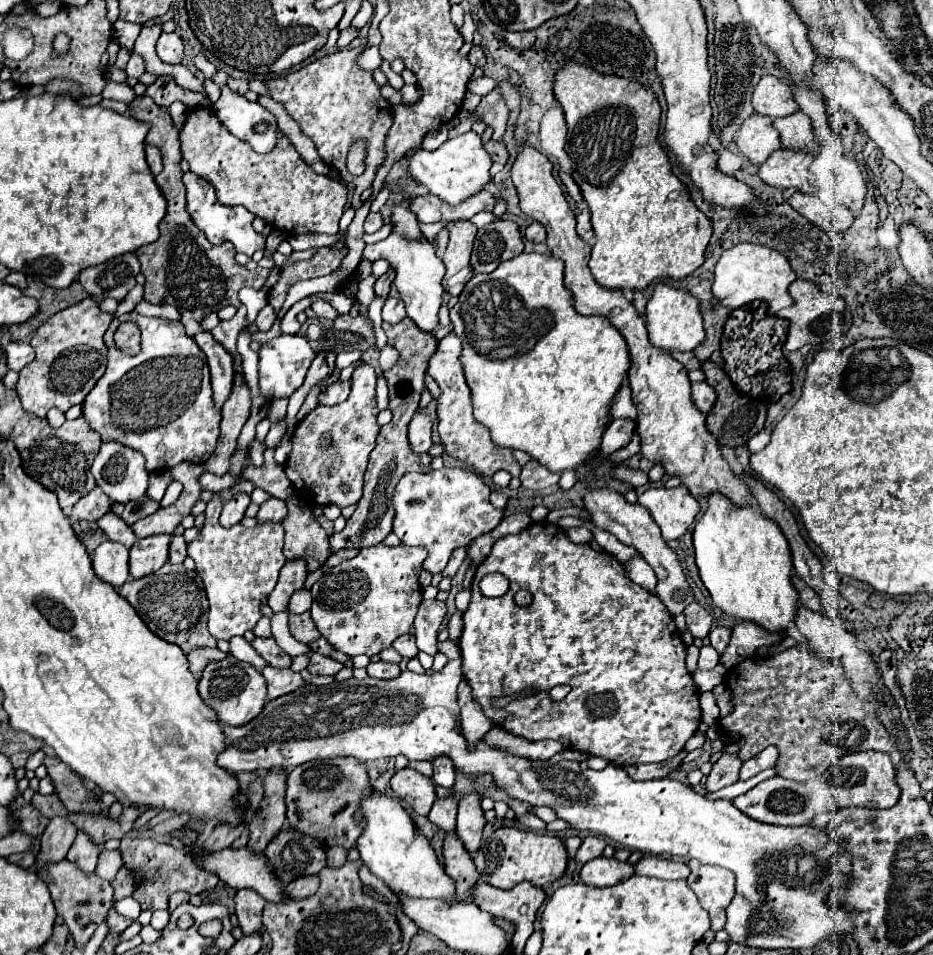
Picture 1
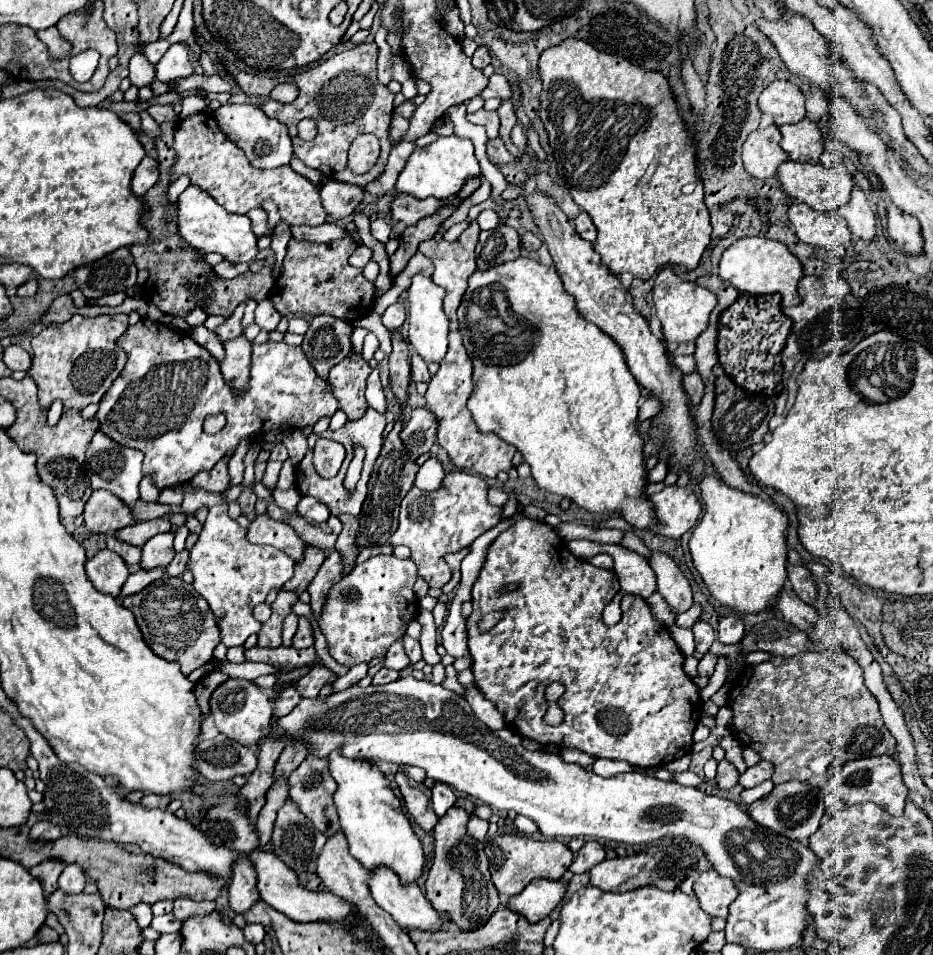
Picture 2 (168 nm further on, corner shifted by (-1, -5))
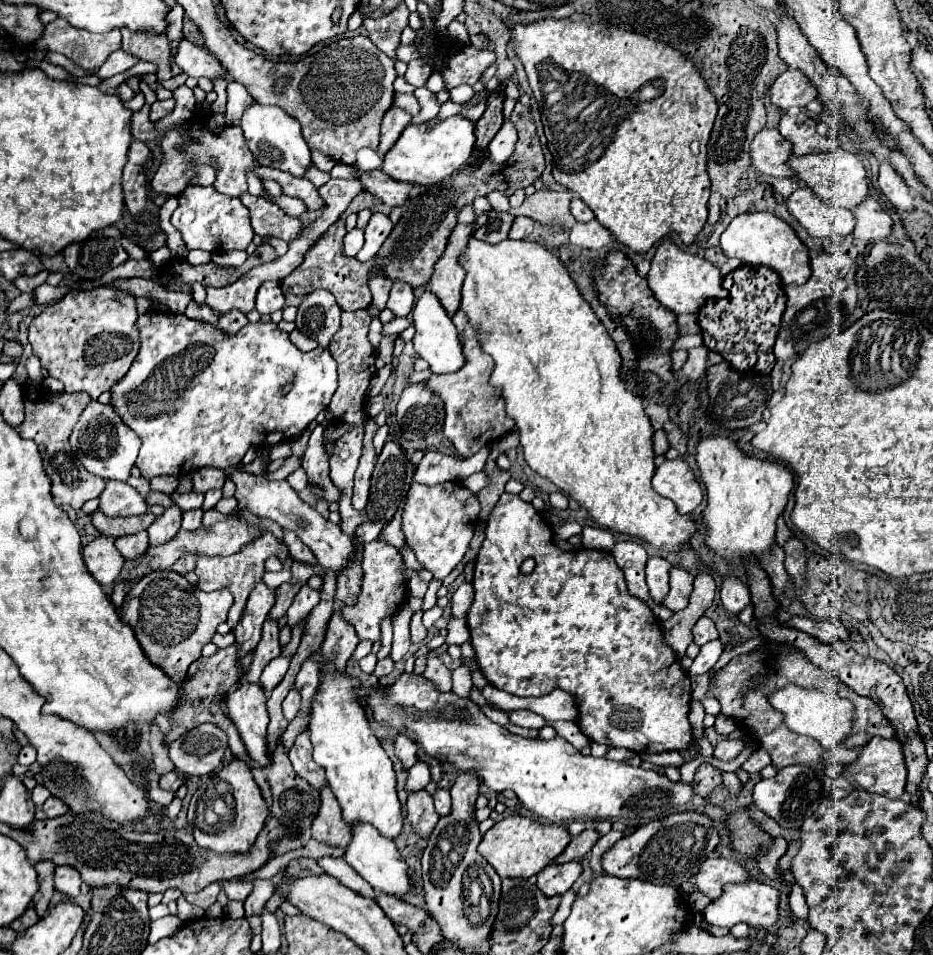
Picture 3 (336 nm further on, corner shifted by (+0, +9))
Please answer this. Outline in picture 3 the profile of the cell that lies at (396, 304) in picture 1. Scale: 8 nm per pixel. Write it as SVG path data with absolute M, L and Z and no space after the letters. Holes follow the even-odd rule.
M394 282L388 298L388 308L396 316L408 316L414 306L414 290L406 282Z

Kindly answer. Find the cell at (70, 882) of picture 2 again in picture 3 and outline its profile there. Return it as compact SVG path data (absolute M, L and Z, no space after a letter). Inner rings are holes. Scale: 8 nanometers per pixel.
M56 866L54 870L54 888L62 892L68 898L76 898L80 894L82 880L78 878L78 872L70 866Z

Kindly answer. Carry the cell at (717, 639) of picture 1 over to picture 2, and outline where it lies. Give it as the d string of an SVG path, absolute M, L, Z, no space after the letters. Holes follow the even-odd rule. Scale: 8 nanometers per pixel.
M735 614L723 618L719 622L719 630L717 630L717 640L721 644L737 644L743 638L745 630L743 630L743 620Z

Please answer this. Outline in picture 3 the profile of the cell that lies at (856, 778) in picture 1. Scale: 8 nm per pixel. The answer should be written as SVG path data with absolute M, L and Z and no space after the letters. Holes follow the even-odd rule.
M880 736L872 738L866 744L866 748L862 750L862 754L858 756L858 760L846 768L844 776L858 789L866 791L868 789L870 790L868 792L882 794L888 798L900 798L906 788L906 764L904 764L904 754L902 754L900 742L896 738L880 738Z

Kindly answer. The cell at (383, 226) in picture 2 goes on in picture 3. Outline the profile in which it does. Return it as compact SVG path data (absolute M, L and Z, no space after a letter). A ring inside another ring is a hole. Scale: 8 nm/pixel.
M374 212L372 214L372 218L368 220L368 226L366 226L364 230L365 243L358 252L358 260L362 260L362 262L366 262L366 260L370 260L378 250L380 250L380 246L382 246L382 242L388 238L388 234L392 232L392 222L390 222L390 218L386 216L386 214L382 214L382 212Z

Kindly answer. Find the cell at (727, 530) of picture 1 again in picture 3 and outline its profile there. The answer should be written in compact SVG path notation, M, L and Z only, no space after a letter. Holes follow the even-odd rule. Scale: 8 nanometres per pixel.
M704 436L696 450L696 462L708 490L708 506L704 510L708 526L706 544L730 560L746 554L766 554L774 544L776 518L782 514L788 494L794 488L792 472L774 460L748 456L726 436Z

